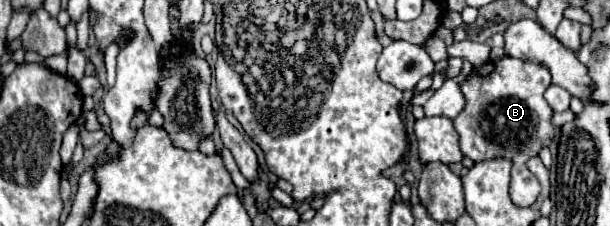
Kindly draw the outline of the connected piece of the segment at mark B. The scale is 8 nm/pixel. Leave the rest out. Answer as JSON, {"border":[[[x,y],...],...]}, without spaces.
{"border":[[[504,57],[498,63],[486,63],[478,69],[474,69],[466,81],[462,83],[462,93],[466,97],[466,107],[462,109],[462,113],[454,119],[454,127],[456,133],[460,137],[460,151],[464,157],[470,157],[472,161],[484,161],[484,159],[510,159],[514,161],[512,167],[512,181],[510,181],[510,199],[514,205],[518,207],[528,207],[528,197],[520,197],[520,171],[524,167],[524,163],[538,155],[538,151],[546,145],[550,145],[552,137],[554,137],[554,125],[550,123],[552,117],[552,109],[544,99],[544,91],[550,85],[550,73],[538,65],[538,63],[528,63],[528,61],[520,61],[520,59],[512,59],[512,57]]]}

